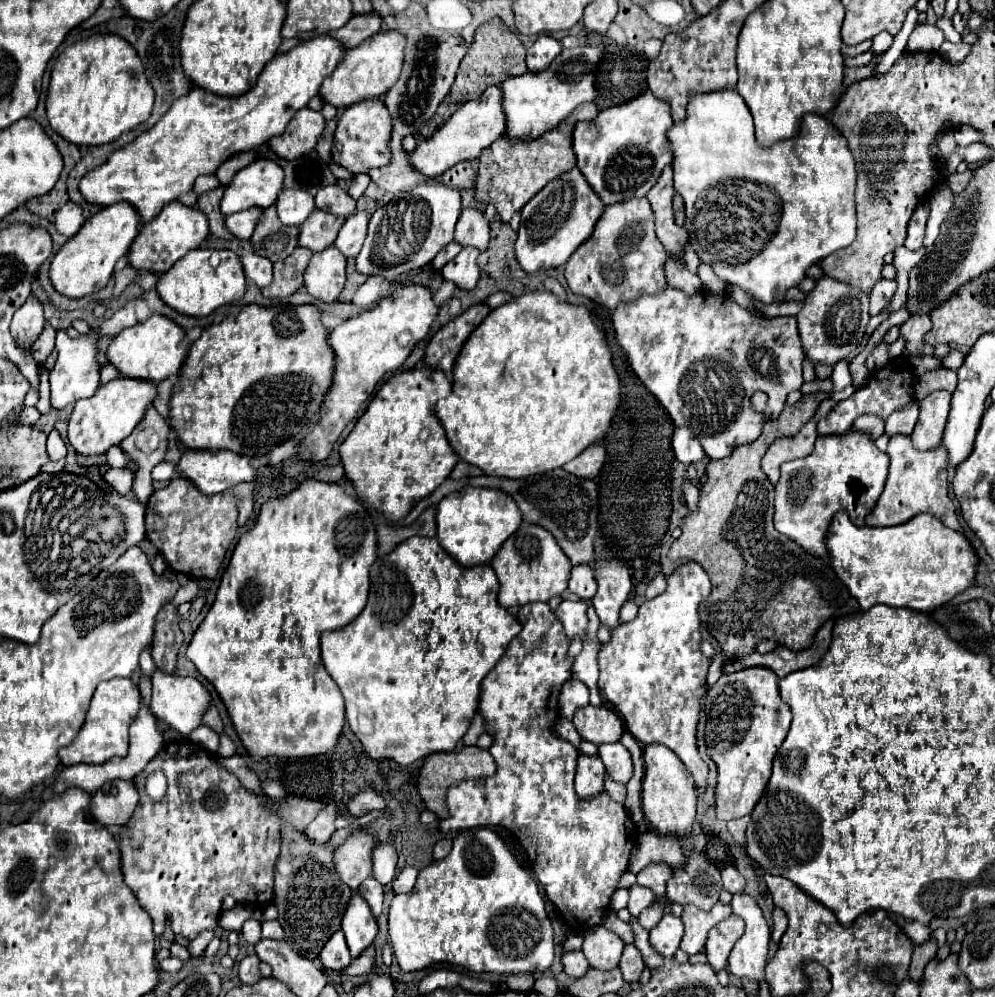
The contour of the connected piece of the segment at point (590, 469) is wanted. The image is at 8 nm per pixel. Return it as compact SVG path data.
M590 445L588 449L584 449L578 457L574 457L572 461L568 461L566 465L562 465L568 473L574 473L576 477L586 477L592 479L598 475L598 471L602 469L602 461L604 461L604 449L600 445Z

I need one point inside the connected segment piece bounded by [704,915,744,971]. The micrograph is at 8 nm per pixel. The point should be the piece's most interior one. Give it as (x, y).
(721, 939)

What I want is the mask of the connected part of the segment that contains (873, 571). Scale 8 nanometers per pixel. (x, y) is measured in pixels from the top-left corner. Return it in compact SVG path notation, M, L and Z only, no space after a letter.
M840 511L834 515L834 523L830 523L826 533L826 563L848 587L850 595L858 599L864 611L876 603L884 603L888 607L908 607L914 611L936 609L970 587L976 581L978 571L978 555L970 541L928 513L916 515L914 519L894 527L858 527L848 519L846 513Z

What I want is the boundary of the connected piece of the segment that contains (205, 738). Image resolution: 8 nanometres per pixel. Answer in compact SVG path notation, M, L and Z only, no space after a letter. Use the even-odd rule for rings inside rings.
M204 725L196 728L191 733L190 739L210 752L216 752L220 742L219 735Z

